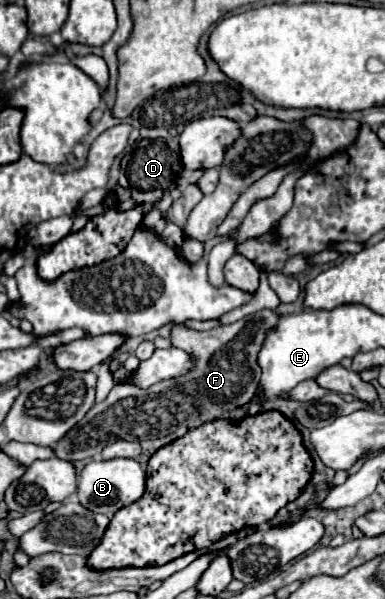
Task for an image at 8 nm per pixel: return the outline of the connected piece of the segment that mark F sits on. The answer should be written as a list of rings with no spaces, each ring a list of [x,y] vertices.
[[[259,310],[243,320],[227,326],[217,326],[211,330],[193,330],[185,324],[173,324],[169,332],[169,340],[177,348],[185,348],[187,352],[197,352],[201,356],[201,364],[183,376],[181,380],[165,380],[155,384],[153,388],[141,392],[141,388],[133,388],[133,384],[115,384],[109,396],[95,404],[81,422],[77,422],[55,446],[53,452],[61,460],[85,460],[99,456],[105,444],[113,440],[147,440],[147,438],[163,438],[171,432],[183,436],[187,430],[197,428],[205,422],[217,418],[229,418],[229,408],[233,404],[245,404],[245,400],[253,398],[257,392],[257,348],[261,348],[261,340],[265,338],[265,328],[277,320],[273,310]]]

